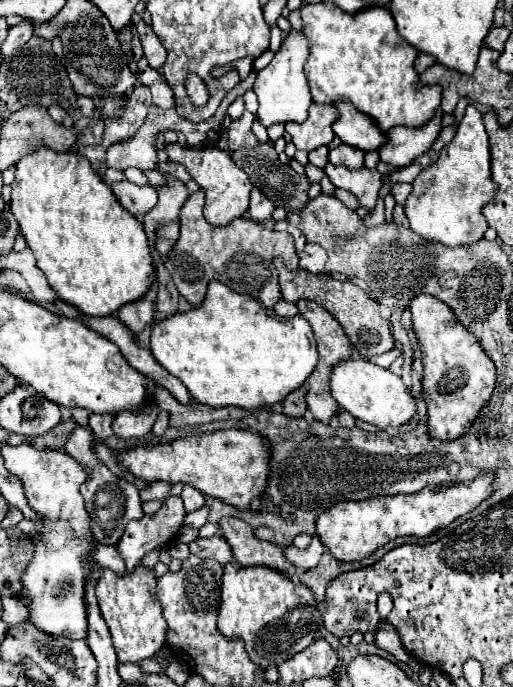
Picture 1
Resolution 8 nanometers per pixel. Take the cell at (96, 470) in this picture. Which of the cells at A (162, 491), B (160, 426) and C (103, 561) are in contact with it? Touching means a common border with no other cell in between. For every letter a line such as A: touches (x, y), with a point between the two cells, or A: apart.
A: touches (139, 497)
B: apart
C: touches (106, 545)

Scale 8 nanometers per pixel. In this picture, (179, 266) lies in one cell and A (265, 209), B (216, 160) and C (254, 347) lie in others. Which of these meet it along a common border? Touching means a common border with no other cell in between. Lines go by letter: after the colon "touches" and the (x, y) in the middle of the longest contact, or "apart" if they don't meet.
A: touches (253, 219)
B: touches (207, 220)
C: touches (235, 291)

